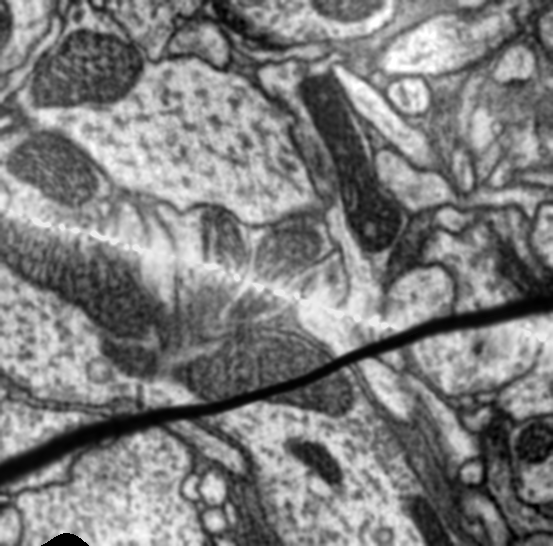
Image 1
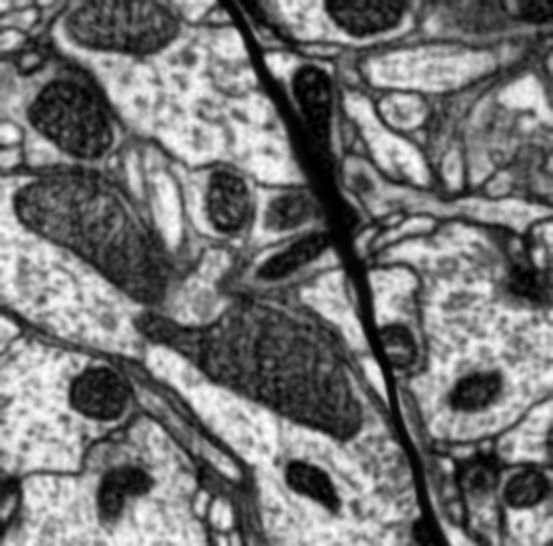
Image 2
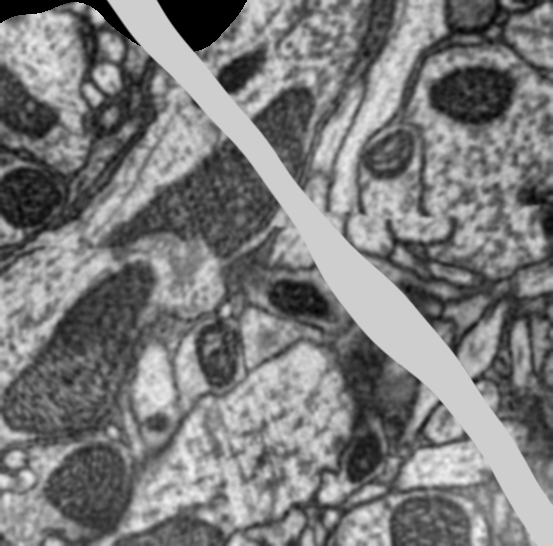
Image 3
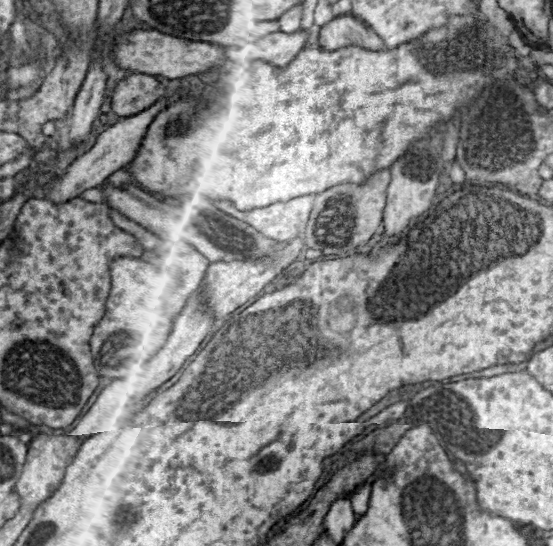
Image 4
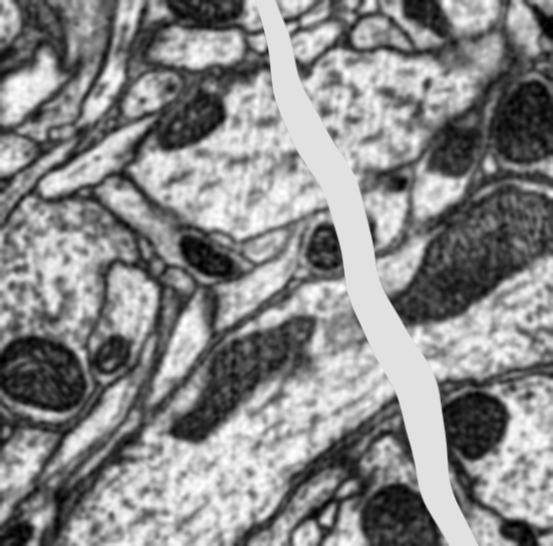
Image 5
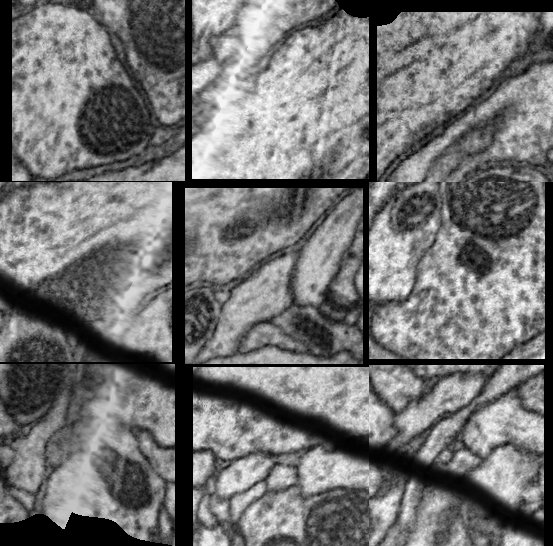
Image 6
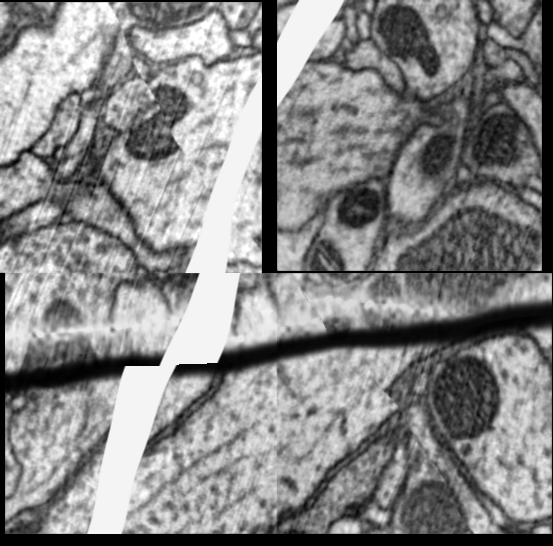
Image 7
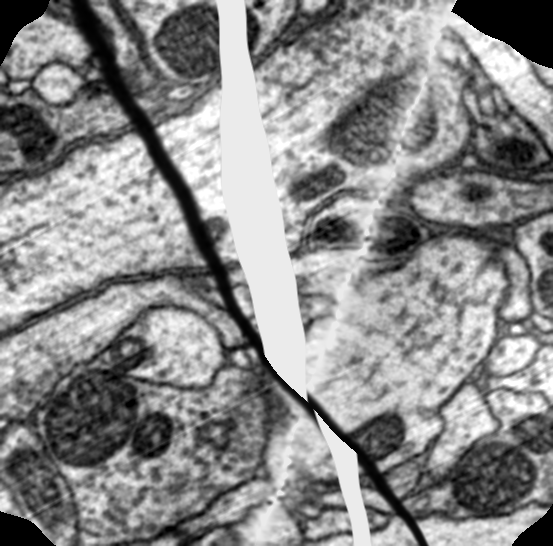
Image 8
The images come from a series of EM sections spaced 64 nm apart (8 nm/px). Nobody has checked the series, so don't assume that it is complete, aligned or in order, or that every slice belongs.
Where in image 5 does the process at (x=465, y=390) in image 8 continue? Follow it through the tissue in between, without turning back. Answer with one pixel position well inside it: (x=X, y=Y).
(x=200, y=49)

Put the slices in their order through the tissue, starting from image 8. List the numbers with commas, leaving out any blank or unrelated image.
8, 7, 6, 5, 4, 3, 2, 1

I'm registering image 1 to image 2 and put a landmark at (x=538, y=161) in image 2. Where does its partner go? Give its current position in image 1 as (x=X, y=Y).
(x=541, y=137)

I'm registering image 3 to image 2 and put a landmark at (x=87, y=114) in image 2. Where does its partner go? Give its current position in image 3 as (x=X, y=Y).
(x=101, y=478)

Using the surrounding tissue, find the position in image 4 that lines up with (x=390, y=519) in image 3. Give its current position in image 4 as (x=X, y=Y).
(x=227, y=20)

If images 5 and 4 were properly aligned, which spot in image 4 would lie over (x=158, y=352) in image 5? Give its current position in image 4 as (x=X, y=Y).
(x=167, y=330)

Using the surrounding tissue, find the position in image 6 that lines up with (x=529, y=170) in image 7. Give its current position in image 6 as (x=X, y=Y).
(x=6, y=341)

